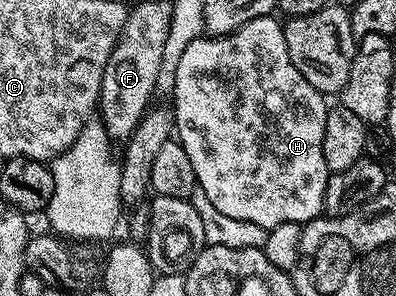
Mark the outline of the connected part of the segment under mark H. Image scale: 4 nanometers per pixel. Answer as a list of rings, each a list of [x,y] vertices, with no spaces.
[[[277,16],[257,17],[244,23],[234,33],[225,33],[222,37],[203,35],[184,50],[180,55],[180,63],[174,66],[172,84],[174,84],[174,127],[176,140],[188,151],[188,159],[192,159],[192,171],[198,180],[197,188],[206,196],[213,212],[219,217],[226,217],[230,221],[241,221],[243,225],[258,225],[267,231],[275,229],[280,223],[296,223],[302,225],[313,221],[315,217],[323,216],[324,191],[328,170],[322,154],[324,131],[326,130],[326,114],[328,112],[327,98],[300,71],[296,71],[296,63],[292,63],[292,55],[288,55],[288,43],[283,22]]]

